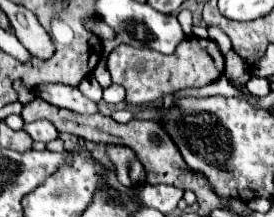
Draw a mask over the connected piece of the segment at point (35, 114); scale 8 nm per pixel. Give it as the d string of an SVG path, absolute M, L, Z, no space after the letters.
M35 98L33 102L25 104L21 118L25 122L35 122L35 120L45 118L45 120L53 122L59 132L75 134L75 136L79 136L83 140L91 140L95 144L115 144L115 146L131 148L135 152L137 160L145 166L149 184L205 184L207 182L207 178L201 172L191 170L183 162L179 150L175 150L175 144L171 142L171 138L167 138L167 132L155 120L131 120L127 124L119 124L119 122L115 122L109 116L103 116L99 112L97 114L77 114L71 110L57 108L41 98Z

